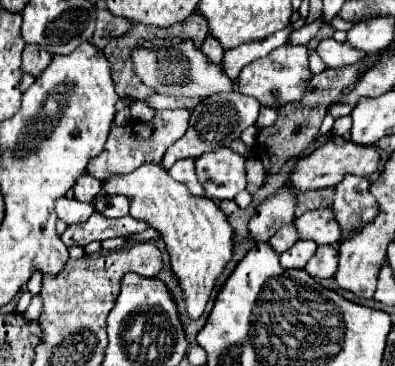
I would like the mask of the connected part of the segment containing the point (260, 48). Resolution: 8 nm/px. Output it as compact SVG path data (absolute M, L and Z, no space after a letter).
M285 27L285 29L269 35L269 37L263 39L263 41L245 43L245 45L241 45L241 47L235 47L235 49L227 51L225 57L221 59L221 63L223 63L223 67L225 67L225 75L227 75L231 81L235 81L237 75L239 75L239 71L241 71L247 63L251 63L251 61L255 61L255 59L259 59L259 57L265 57L269 51L285 45L289 33L291 33L291 29Z

